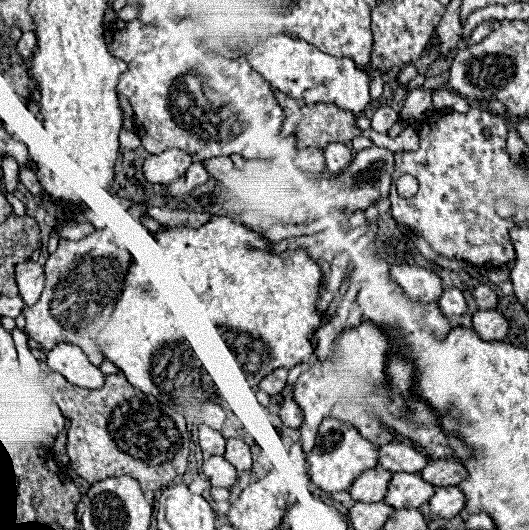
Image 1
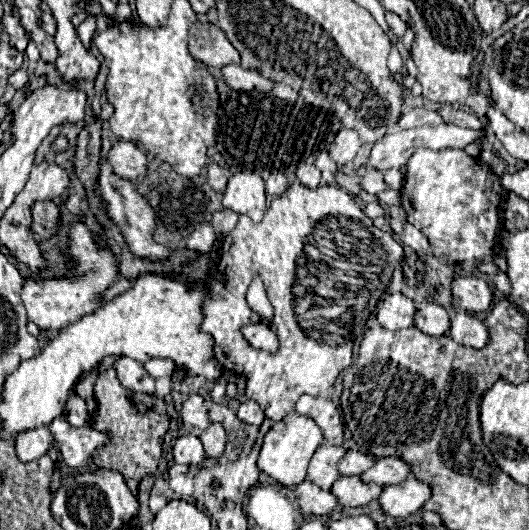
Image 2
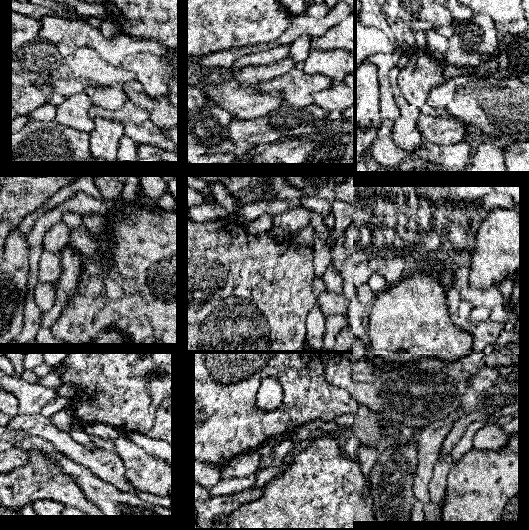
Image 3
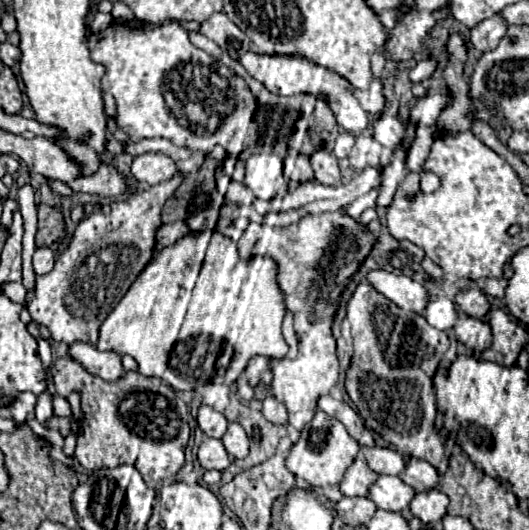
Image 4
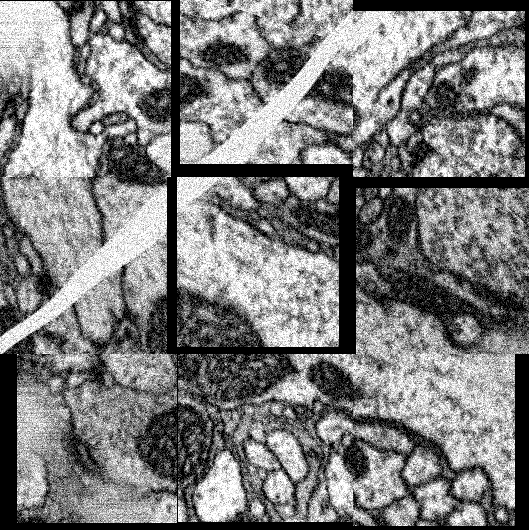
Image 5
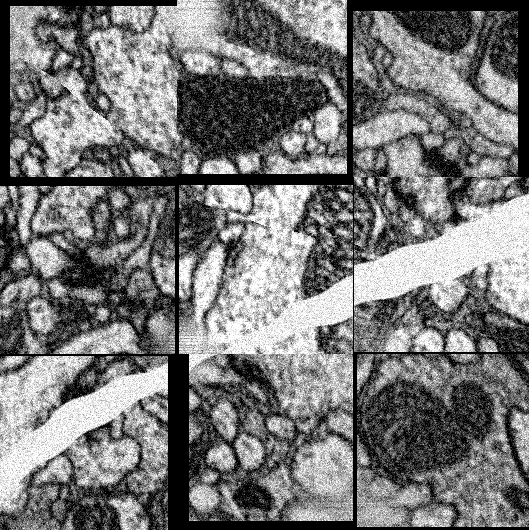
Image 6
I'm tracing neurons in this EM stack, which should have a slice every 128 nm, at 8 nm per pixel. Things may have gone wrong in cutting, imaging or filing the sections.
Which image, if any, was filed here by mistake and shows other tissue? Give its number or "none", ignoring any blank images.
3

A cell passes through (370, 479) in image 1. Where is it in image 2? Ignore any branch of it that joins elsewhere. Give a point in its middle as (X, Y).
(324, 463)

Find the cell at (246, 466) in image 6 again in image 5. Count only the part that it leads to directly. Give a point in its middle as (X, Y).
(287, 446)

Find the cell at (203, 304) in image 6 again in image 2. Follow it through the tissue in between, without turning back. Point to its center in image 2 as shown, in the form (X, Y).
(203, 240)

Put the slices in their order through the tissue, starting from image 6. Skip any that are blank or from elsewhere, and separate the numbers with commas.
6, 2, 4, 1, 5

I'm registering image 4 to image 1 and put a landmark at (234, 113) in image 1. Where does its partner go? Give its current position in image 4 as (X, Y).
(219, 111)

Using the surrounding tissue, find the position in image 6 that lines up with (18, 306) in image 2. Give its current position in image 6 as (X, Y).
(31, 306)

